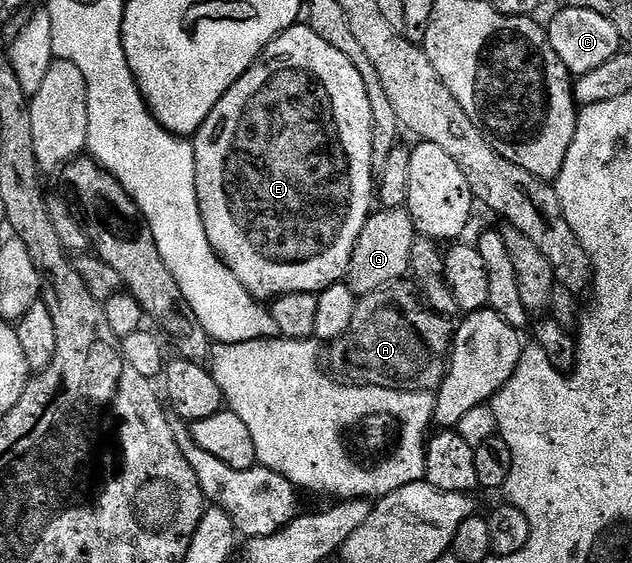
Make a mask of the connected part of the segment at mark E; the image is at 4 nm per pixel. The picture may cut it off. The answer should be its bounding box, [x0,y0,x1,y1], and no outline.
[192,22,375,302]

